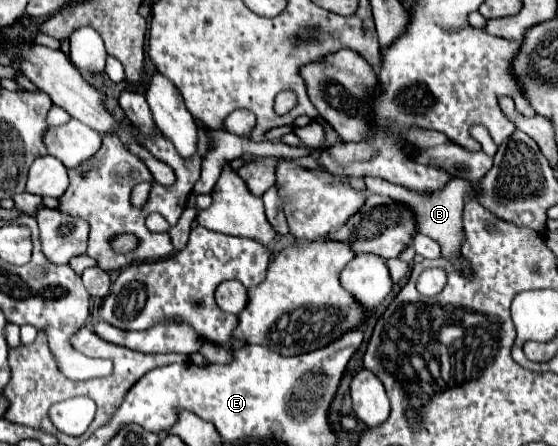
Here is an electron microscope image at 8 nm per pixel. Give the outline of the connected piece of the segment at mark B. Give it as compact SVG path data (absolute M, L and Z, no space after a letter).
M364 177L366 189L370 193L378 193L378 195L386 195L394 201L402 201L406 205L410 205L410 209L414 209L414 213L418 213L418 233L432 237L440 249L442 249L442 257L448 259L452 263L452 267L464 275L464 277L472 277L472 269L470 263L462 257L460 253L460 245L464 239L464 229L462 229L462 209L464 209L464 195L470 191L472 183L468 181L460 181L460 179L452 179L448 185L444 185L440 191L434 193L418 193L412 189L406 189L402 185L394 185L390 181L384 181L380 177Z

